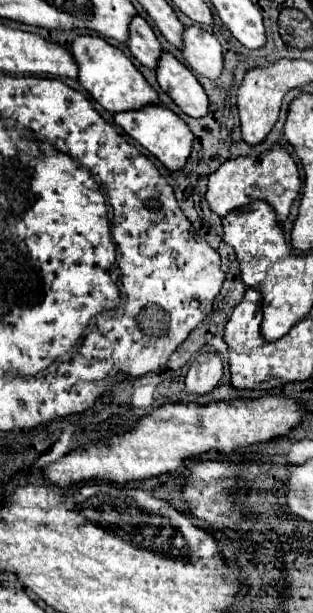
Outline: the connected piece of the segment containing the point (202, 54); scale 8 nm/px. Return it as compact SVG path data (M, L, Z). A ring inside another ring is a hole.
M200 26L186 28L182 54L194 72L210 80L216 80L222 74L224 68L222 46L210 32L202 30Z

